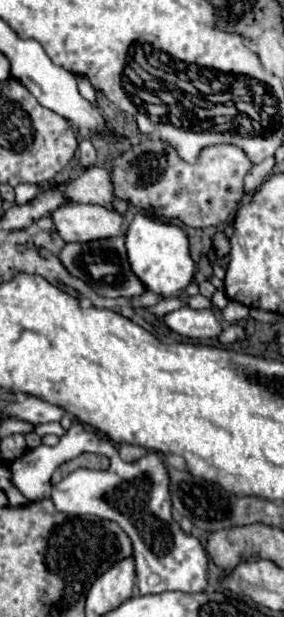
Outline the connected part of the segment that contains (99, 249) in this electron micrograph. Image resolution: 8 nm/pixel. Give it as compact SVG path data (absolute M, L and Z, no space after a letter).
M123 234L115 238L101 238L91 242L69 242L59 252L59 260L71 276L89 284L101 298L133 298L145 292L143 282L133 274L131 264L127 260Z

